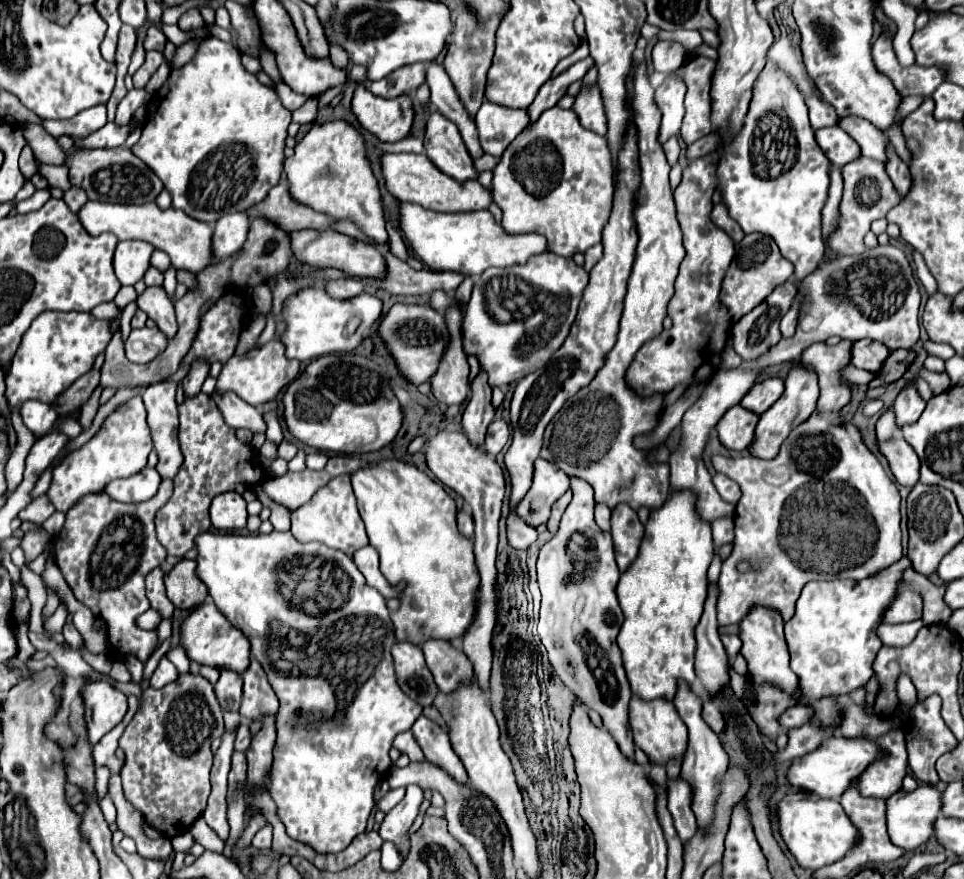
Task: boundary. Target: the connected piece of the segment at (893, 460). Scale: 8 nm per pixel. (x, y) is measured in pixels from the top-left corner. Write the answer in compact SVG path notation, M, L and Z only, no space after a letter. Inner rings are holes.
M893 437L889 441L877 443L879 453L887 459L889 469L899 481L899 485L913 487L919 481L919 457L911 451L911 445L903 437Z

